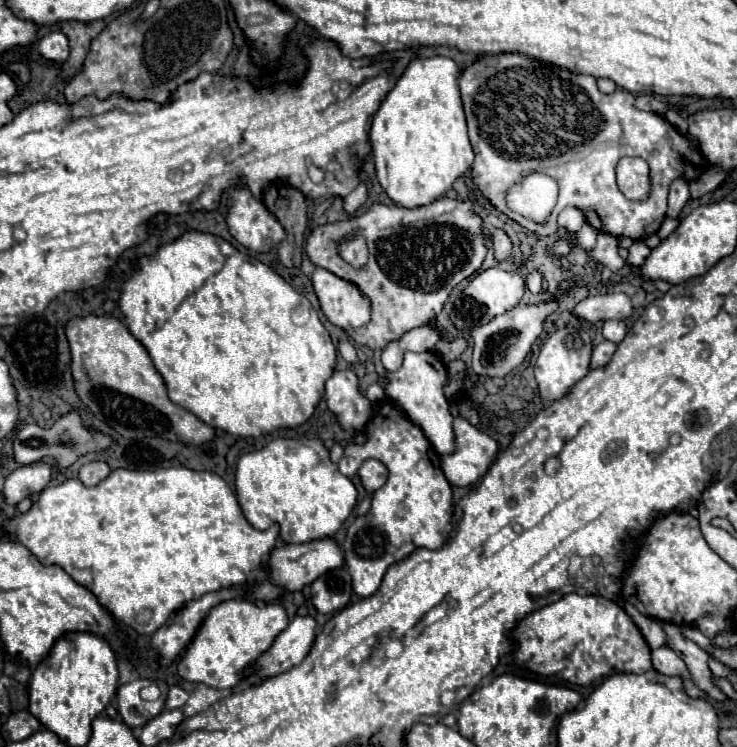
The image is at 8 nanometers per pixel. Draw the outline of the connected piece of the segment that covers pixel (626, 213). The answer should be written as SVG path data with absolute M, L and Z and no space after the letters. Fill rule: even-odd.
M497 54L497 56L483 56L475 60L469 68L463 70L459 78L463 108L469 126L469 140L475 152L475 162L471 166L471 180L479 188L479 192L507 218L521 224L529 232L539 238L551 236L559 230L557 216L563 208L575 206L583 212L587 224L595 230L607 232L615 238L631 238L643 240L655 234L666 218L667 193L669 184L675 178L695 180L707 168L701 152L691 148L691 144L671 126L663 116L653 112L643 112L635 108L635 96L627 90L617 88L613 94L601 94L593 76L583 76L569 72L559 66L551 66L523 54ZM623 156L639 156L647 160L651 168L651 196L645 202L631 202L627 200L615 182L615 166ZM529 172L543 172L549 174L559 182L559 202L551 220L547 224L531 224L531 220L523 220L523 216L511 212L503 200L503 192L513 184L513 178L523 178Z

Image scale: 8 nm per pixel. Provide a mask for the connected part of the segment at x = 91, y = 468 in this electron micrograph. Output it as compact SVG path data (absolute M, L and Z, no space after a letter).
M89 462L89 464L83 464L81 470L79 470L79 480L85 484L85 486L95 486L99 484L103 478L107 478L111 472L111 468L105 464L105 462Z

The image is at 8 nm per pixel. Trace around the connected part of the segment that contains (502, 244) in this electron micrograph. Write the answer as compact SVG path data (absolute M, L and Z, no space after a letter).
M499 228L493 230L493 232L489 234L489 238L491 238L495 262L497 262L497 264L499 264L499 262L509 262L511 256L513 256L513 242L511 242L511 238L509 238L503 230L499 230Z

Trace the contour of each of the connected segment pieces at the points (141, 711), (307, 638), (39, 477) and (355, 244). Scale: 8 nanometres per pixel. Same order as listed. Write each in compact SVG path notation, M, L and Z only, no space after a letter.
M135 680L129 682L125 686L121 686L117 690L117 704L119 704L119 712L123 716L123 722L131 728L141 728L145 726L151 718L155 718L163 708L165 708L165 700L167 700L167 682L163 680L161 684L161 698L159 700L143 700L139 696L139 692L147 686L151 686L153 680Z
M295 616L291 620L291 624L275 638L273 646L259 658L259 674L247 678L247 684L259 684L259 680L267 678L267 676L275 676L279 672L287 672L287 668L293 668L295 664L301 664L303 658L309 654L313 642L317 636L317 620L311 616Z
M45 462L21 466L7 476L5 488L3 488L3 498L9 504L17 506L23 498L39 494L51 482L53 474L55 474L55 468Z
M355 236L349 242L343 242L339 252L341 252L343 260L347 260L349 264L353 264L357 268L367 262L367 246L365 246L365 240L359 238L359 236Z

